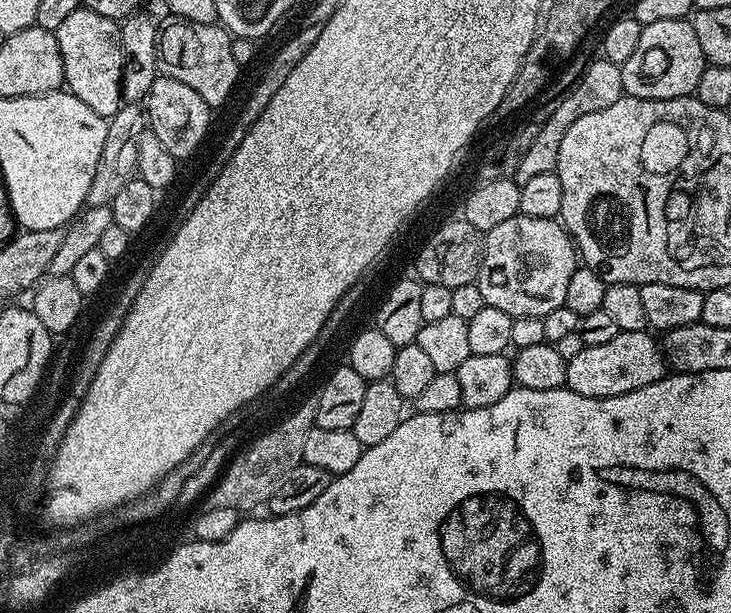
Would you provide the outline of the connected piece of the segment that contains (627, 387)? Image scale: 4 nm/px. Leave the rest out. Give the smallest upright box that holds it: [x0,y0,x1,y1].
[566,331,666,400]

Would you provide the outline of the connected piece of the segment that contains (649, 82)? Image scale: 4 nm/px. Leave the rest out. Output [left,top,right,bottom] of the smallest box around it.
[620,19,705,100]

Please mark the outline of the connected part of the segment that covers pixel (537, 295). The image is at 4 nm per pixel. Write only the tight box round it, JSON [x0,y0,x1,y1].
[475,214,578,318]

